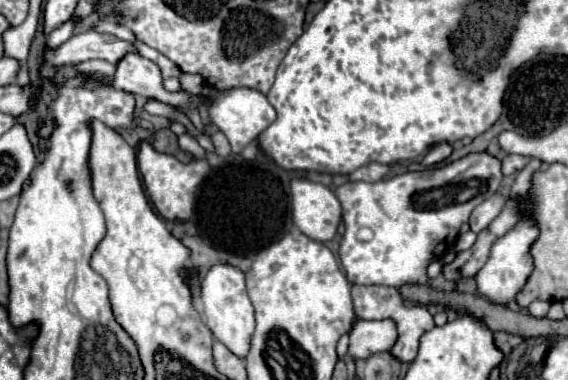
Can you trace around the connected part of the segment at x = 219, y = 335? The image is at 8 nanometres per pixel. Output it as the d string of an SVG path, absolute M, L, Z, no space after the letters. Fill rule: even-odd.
M219 263L211 267L211 271L201 283L201 301L203 301L205 325L211 329L213 337L221 341L233 355L245 359L245 353L249 353L249 341L253 339L253 329L255 329L253 305L249 301L249 295L245 293L245 275L231 265Z

